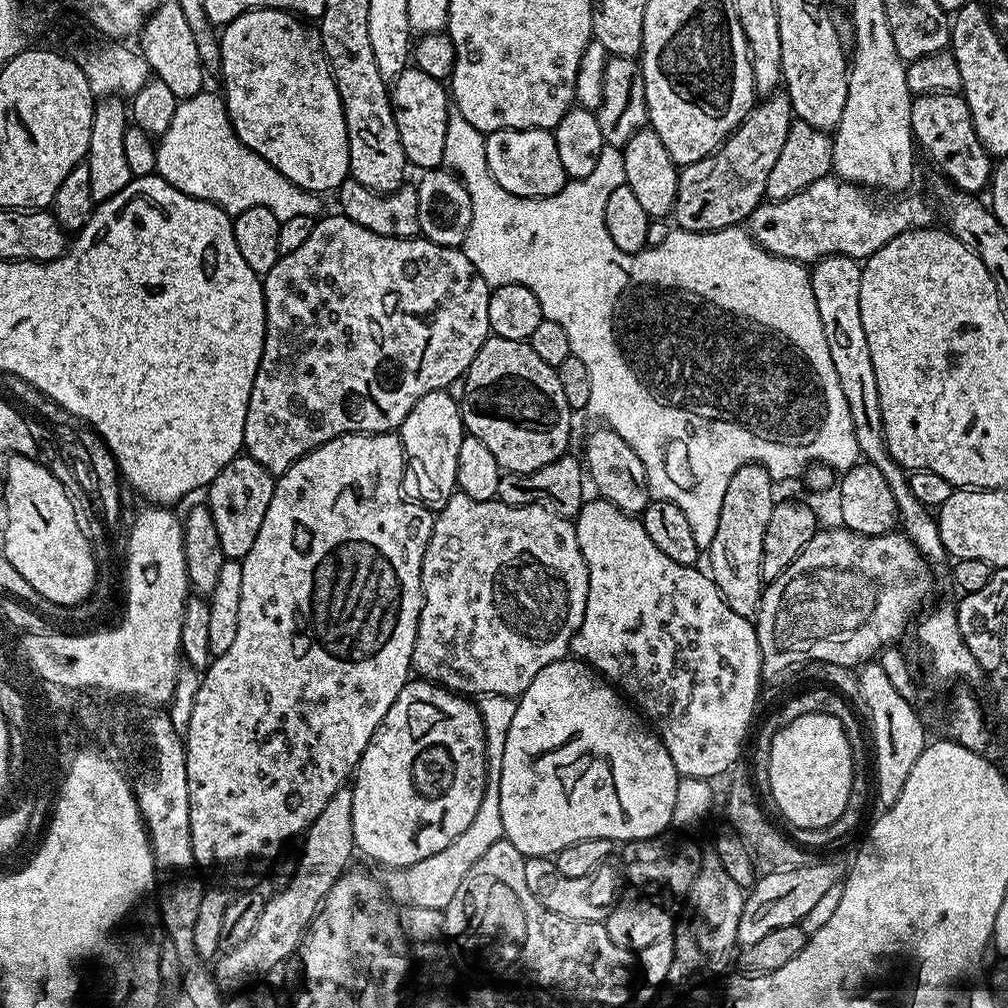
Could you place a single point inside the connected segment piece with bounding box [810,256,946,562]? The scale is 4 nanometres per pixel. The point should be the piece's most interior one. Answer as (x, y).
(836, 280)

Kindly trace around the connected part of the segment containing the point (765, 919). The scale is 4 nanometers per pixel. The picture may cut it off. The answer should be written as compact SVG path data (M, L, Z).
M823 862L802 866L798 870L763 873L756 883L747 889L741 921L738 922L736 944L747 946L766 938L770 930L799 924L802 918L806 918L806 914L810 914L810 909L819 899L833 892L841 880L842 868L836 864Z

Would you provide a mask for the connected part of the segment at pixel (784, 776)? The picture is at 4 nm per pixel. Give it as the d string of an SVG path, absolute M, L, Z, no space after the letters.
M808 712L777 729L776 737L768 748L768 792L777 810L796 830L830 826L850 808L848 799L852 796L853 741L842 730L842 722L838 722L838 718L821 712Z

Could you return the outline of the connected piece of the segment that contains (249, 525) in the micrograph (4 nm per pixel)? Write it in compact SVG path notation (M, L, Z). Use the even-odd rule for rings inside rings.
M241 454L235 456L214 478L206 489L206 503L214 518L214 527L218 530L218 538L222 542L222 554L225 560L242 561L250 549L254 547L254 538L258 538L258 529L262 526L262 518L266 518L266 510L270 507L270 498L274 494L277 477L262 466L253 456Z

